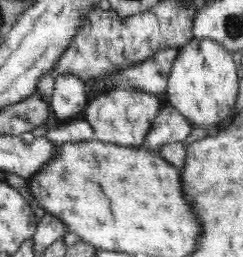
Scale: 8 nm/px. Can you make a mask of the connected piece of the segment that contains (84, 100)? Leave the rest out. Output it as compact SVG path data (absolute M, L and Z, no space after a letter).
M58 74L50 109L56 114L58 123L74 121L81 118L90 98L84 82L76 74Z

